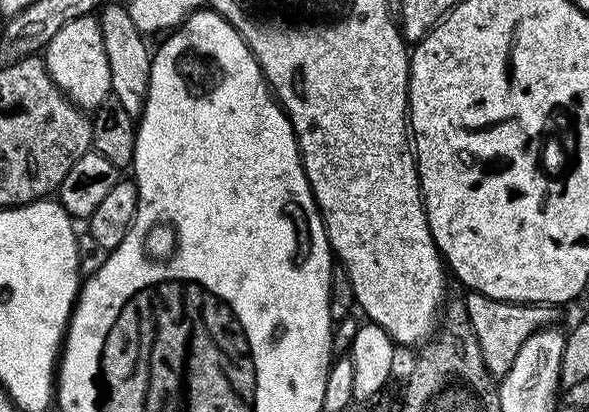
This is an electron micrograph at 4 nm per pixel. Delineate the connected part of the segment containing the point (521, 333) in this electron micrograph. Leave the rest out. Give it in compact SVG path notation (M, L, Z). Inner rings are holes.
M474 292L468 293L465 301L473 332L477 336L477 344L481 344L481 356L485 356L485 368L496 380L502 379L509 372L521 344L525 343L529 336L543 327L550 327L555 322L556 307L551 304L502 302Z

